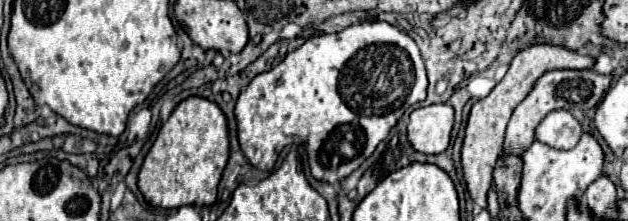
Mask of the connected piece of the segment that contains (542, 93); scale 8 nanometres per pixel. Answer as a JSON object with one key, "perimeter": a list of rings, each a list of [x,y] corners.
{"perimeter":[[[554,70],[544,73],[534,89],[526,95],[526,99],[514,109],[508,129],[506,129],[506,139],[504,139],[504,153],[508,155],[522,155],[534,141],[534,129],[538,123],[556,109],[580,109],[580,111],[590,111],[600,103],[602,97],[611,86],[611,75],[602,75],[594,70]]]}

